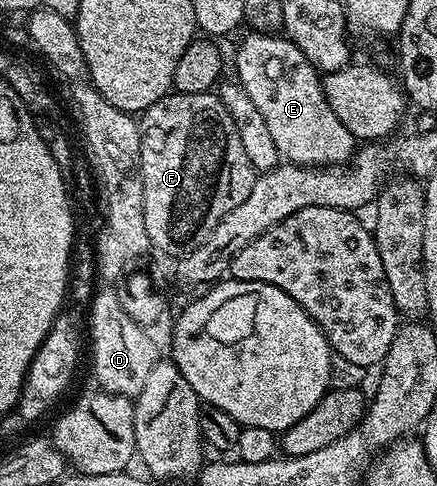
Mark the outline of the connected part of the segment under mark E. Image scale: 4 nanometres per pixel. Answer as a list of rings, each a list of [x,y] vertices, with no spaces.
[[[253,31],[247,34],[239,43],[238,54],[234,57],[234,65],[238,68],[236,80],[248,99],[256,103],[260,115],[264,115],[279,154],[295,165],[337,167],[349,162],[356,152],[356,138],[348,131],[348,127],[344,127],[344,123],[340,123],[340,119],[336,119],[336,111],[332,111],[322,90],[322,78],[318,70],[312,67],[312,63],[308,63],[304,51],[300,51],[300,47],[296,47],[296,43],[292,43],[284,35]]]

